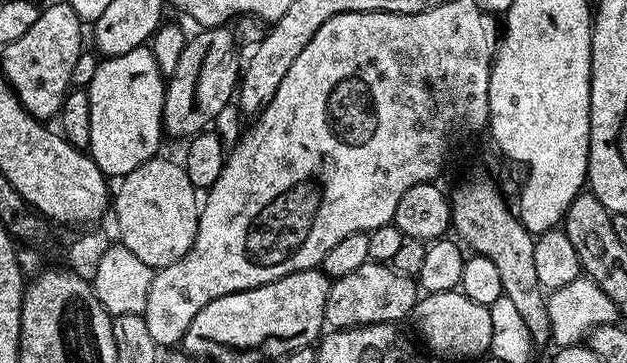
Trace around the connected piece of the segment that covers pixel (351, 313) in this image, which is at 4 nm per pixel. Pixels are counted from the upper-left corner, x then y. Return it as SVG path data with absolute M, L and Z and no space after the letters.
M366 262L356 272L348 272L348 276L333 279L328 292L328 300L324 304L324 323L330 330L350 330L354 326L371 326L381 322L401 323L401 318L409 319L414 306L420 297L420 287L411 275L399 274L393 265L385 262Z

